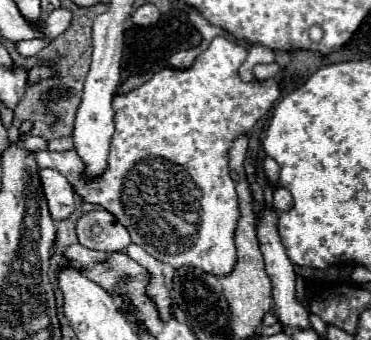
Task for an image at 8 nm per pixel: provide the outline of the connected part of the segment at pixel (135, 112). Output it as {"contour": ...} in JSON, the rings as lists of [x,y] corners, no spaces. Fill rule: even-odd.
{"contour":[[[214,38],[212,44],[200,54],[196,56],[194,64],[186,70],[176,70],[176,68],[162,68],[160,72],[156,72],[148,82],[144,82],[140,88],[128,92],[128,94],[122,94],[122,96],[114,96],[114,136],[110,140],[110,154],[108,154],[108,166],[104,170],[104,174],[100,176],[94,176],[94,178],[88,178],[84,176],[84,164],[80,160],[80,156],[76,154],[76,150],[64,150],[64,152],[36,152],[36,162],[38,162],[38,168],[56,168],[60,174],[64,174],[68,178],[68,182],[74,186],[74,192],[84,200],[84,202],[90,202],[90,204],[98,204],[102,206],[104,210],[108,210],[110,214],[114,214],[118,218],[118,222],[122,226],[126,226],[126,230],[130,232],[130,238],[134,244],[142,246],[150,256],[154,256],[156,260],[160,262],[166,262],[174,268],[180,268],[180,266],[192,266],[192,268],[198,268],[206,274],[214,274],[214,276],[226,276],[234,270],[234,264],[236,264],[236,248],[234,248],[234,230],[236,230],[236,224],[238,224],[238,216],[240,216],[240,210],[238,210],[238,196],[236,196],[236,190],[234,190],[234,182],[228,174],[228,150],[230,150],[230,144],[234,138],[242,136],[242,134],[250,134],[254,124],[264,118],[270,108],[276,104],[276,100],[280,98],[280,86],[274,78],[270,80],[252,80],[252,82],[242,82],[240,74],[238,74],[238,68],[240,64],[246,60],[246,48],[236,44],[236,42],[228,42],[226,38]]]}

